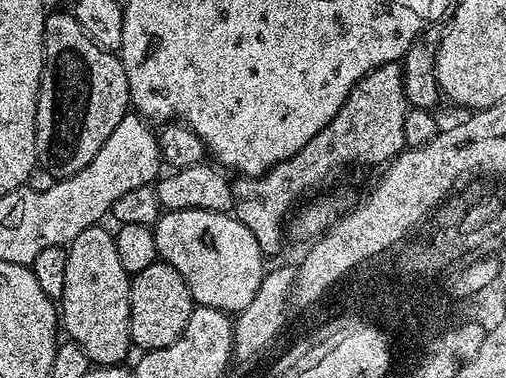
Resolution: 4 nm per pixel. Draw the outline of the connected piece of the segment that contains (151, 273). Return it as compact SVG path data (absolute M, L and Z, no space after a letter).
M159 261L148 265L148 269L140 269L130 280L131 344L142 353L172 345L172 341L186 334L188 317L192 317L195 306L184 277L172 265Z

